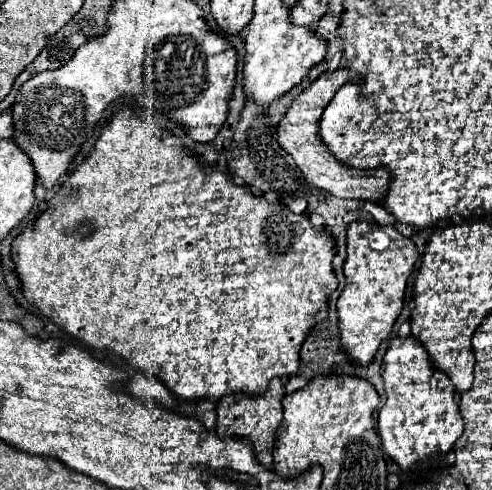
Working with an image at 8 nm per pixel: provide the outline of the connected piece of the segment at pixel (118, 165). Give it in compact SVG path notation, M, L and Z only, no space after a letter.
M123 107L111 123L101 131L89 157L61 183L55 197L47 201L47 209L37 217L35 227L23 229L11 245L11 255L23 283L23 295L39 311L51 317L61 329L93 349L107 349L121 355L137 371L145 371L161 379L181 399L217 401L229 393L261 393L273 377L295 375L299 369L299 351L309 329L327 317L327 297L337 289L337 277L331 261L335 257L335 241L323 227L313 227L307 213L293 213L285 203L269 203L263 195L253 193L245 185L235 185L233 177L215 165L203 165L161 123L147 121Z

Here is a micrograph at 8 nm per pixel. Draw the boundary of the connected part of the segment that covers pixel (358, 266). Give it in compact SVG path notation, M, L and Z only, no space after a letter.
M353 221L347 227L347 259L345 289L337 301L341 347L359 365L369 365L381 341L389 335L395 319L403 309L407 279L415 267L419 253L411 239L403 237L393 225L377 225Z

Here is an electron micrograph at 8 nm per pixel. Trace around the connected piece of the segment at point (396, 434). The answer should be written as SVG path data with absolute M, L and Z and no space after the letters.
M395 337L383 357L383 381L387 401L379 411L377 431L387 455L391 455L401 469L411 469L421 461L439 461L455 445L463 433L463 419L455 399L451 379L433 367L427 349L411 337Z

